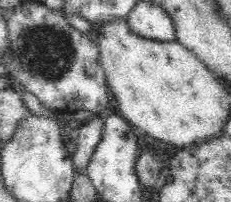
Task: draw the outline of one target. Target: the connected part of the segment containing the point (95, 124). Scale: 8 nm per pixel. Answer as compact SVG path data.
M96 115L80 124L80 131L75 139L76 145L71 152L71 164L73 164L73 173L84 173L86 167L95 151L95 145L99 143L103 129L103 120Z

